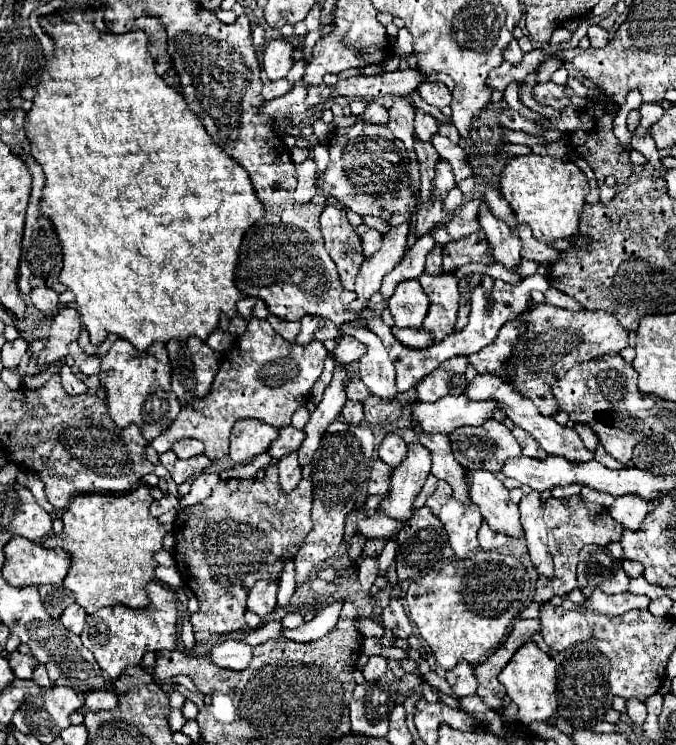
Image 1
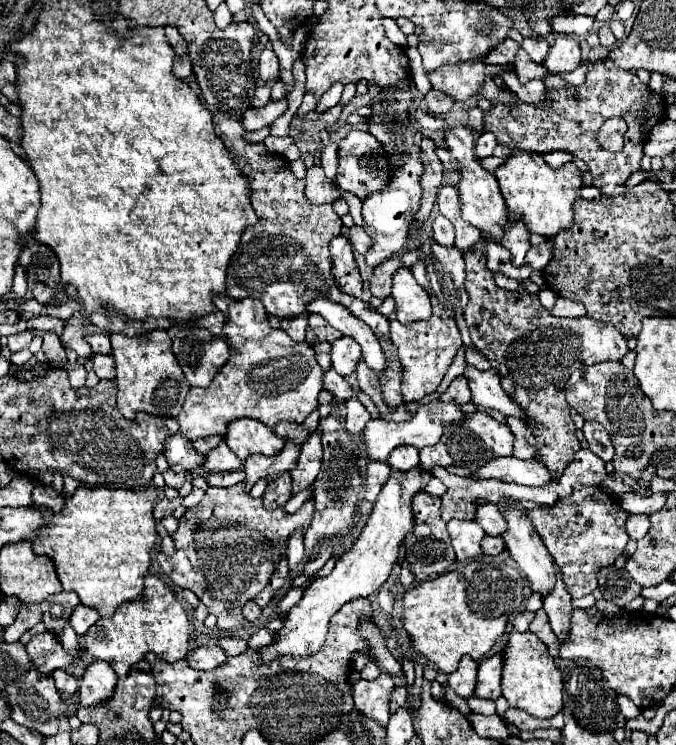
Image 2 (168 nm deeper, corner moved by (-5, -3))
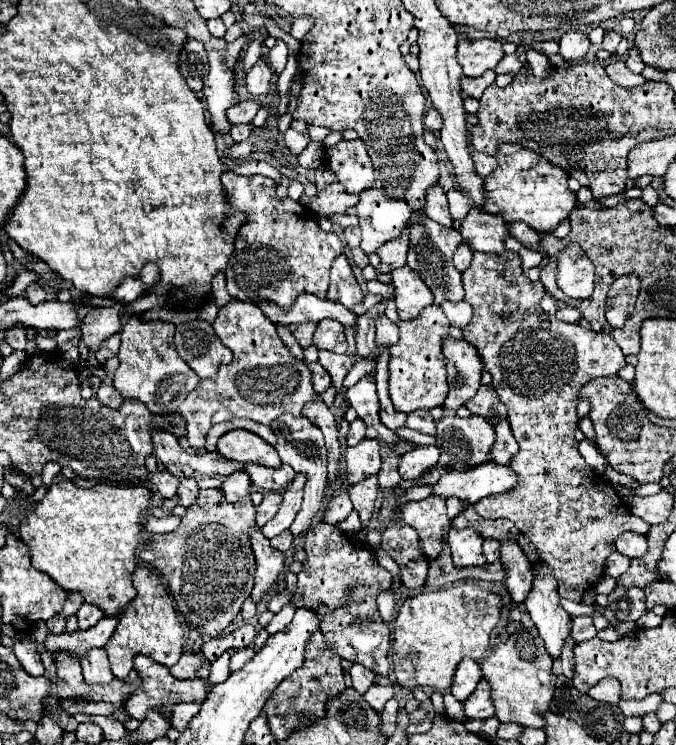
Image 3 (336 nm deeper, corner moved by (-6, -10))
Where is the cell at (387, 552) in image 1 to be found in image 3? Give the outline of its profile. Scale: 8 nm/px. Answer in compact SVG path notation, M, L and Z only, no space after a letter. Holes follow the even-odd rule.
M253 648L237 650L237 652L231 656L231 668L229 668L229 672L237 672L237 670L241 670L253 656L255 656L255 650L253 650Z

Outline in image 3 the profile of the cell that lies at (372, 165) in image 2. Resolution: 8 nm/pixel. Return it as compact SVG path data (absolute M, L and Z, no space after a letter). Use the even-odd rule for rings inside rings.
M341 140L325 150L327 168L351 194L359 194L375 184L375 170L371 166L365 144L357 140Z

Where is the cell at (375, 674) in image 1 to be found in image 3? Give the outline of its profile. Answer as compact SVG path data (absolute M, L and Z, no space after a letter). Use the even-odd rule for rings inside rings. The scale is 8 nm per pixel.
M353 664L351 670L349 670L349 674L351 674L351 680L353 680L353 688L355 688L357 692L361 692L361 694L365 694L367 688L369 688L369 686L373 684L373 680L375 680L375 672L371 672L371 670L367 670L367 668L359 666L359 664Z

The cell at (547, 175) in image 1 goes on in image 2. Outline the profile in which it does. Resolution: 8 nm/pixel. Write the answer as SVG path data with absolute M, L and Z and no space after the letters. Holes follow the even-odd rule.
M514 149L510 159L496 169L496 179L500 183L502 197L506 207L510 209L512 221L522 221L530 233L542 235L546 239L556 237L562 229L570 229L574 225L572 205L582 193L582 171L572 163L566 163L558 169L550 169L538 153L526 153L522 149Z

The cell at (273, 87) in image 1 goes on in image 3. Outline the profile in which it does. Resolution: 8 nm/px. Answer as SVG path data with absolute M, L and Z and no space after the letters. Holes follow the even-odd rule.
M247 100L247 102L239 102L239 104L233 104L229 110L227 110L227 120L231 124L251 124L251 120L255 118L259 110L259 104L255 100Z

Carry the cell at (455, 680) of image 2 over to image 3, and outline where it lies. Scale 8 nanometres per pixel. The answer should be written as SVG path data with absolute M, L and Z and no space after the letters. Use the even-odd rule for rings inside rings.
M463 660L459 668L455 670L455 680L451 684L451 694L463 702L469 698L469 694L477 688L481 680L481 668L475 660Z

